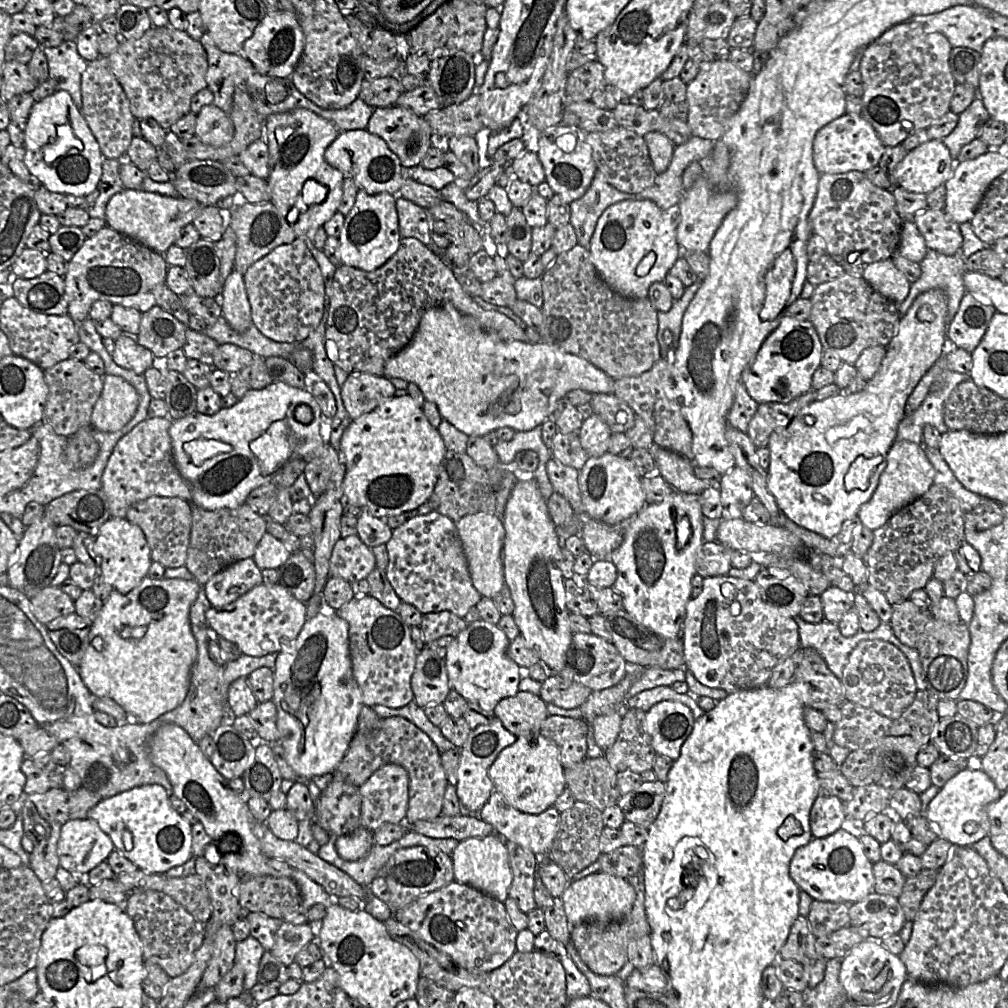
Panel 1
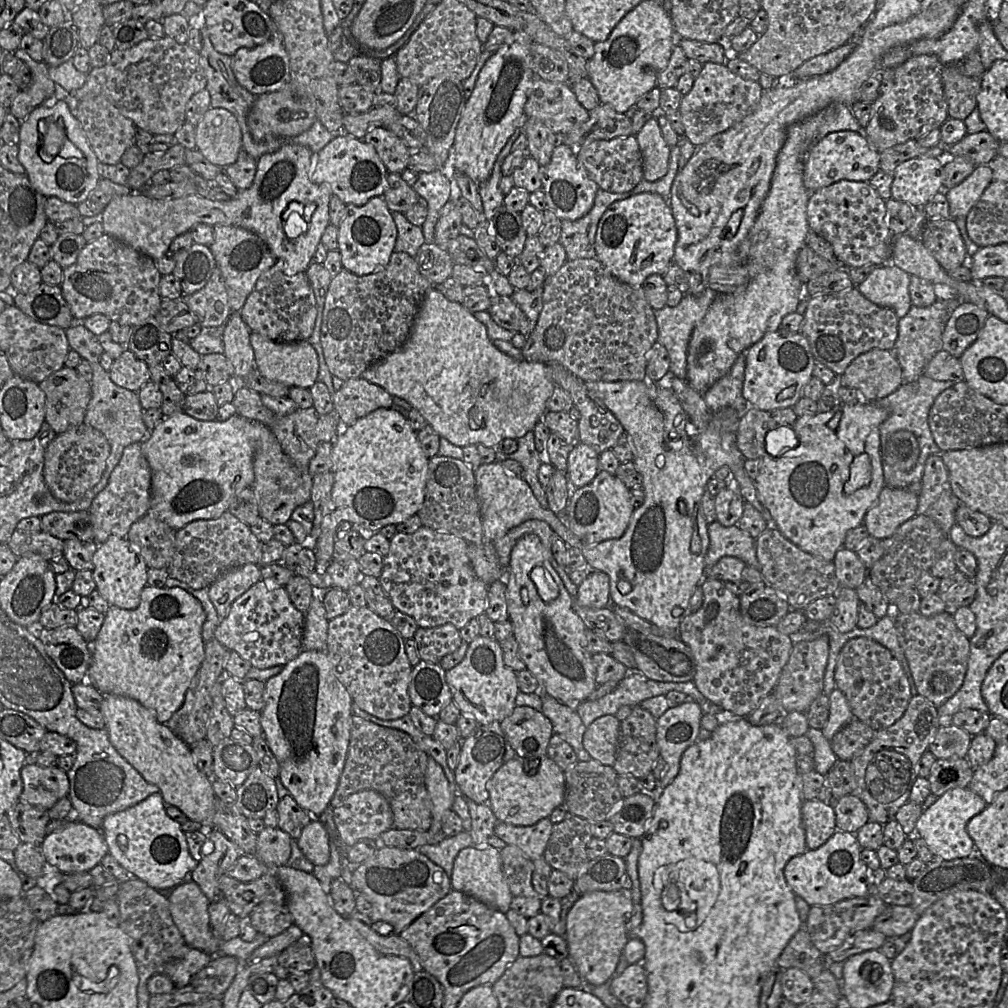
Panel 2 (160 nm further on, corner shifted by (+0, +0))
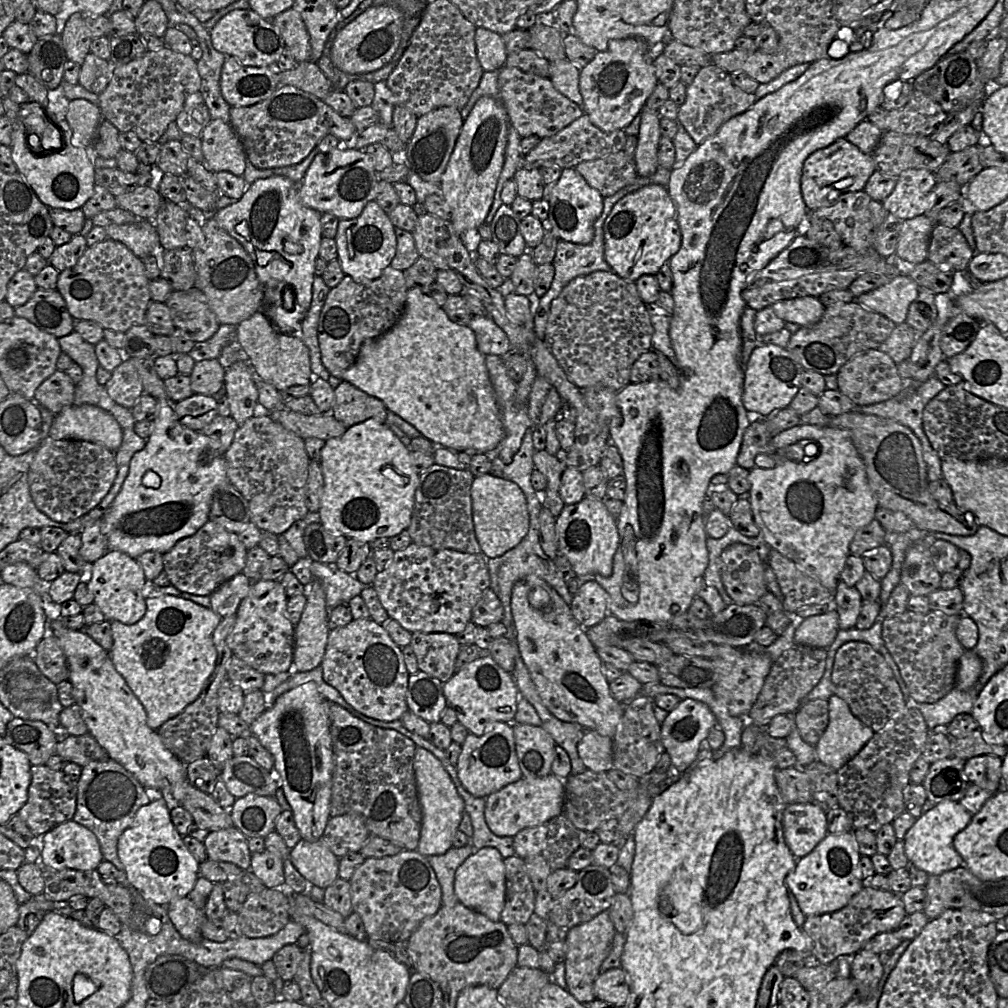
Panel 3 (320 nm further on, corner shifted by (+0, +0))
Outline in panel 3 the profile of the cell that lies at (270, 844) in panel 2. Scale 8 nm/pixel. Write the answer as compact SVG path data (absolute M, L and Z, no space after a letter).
M267 849L263 852L251 853L250 868L267 888L285 885L284 860Z

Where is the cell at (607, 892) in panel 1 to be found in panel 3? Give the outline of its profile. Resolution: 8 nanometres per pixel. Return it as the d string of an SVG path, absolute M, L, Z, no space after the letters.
M605 910L590 921L569 929L566 933L566 959L565 978L567 990L581 1003L596 999L593 986L596 978L601 973L601 965L607 958L616 929Z

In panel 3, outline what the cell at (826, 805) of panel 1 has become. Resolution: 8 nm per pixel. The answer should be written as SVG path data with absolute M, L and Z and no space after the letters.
M812 803L786 805L782 816L784 840L797 859L811 853L828 834L826 814Z

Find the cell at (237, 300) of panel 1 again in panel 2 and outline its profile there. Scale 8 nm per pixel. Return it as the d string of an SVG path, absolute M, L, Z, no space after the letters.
M232 312L225 323L222 336L224 355L233 366L235 385L244 385L249 373L255 368L254 350L250 343L251 330L239 312Z

